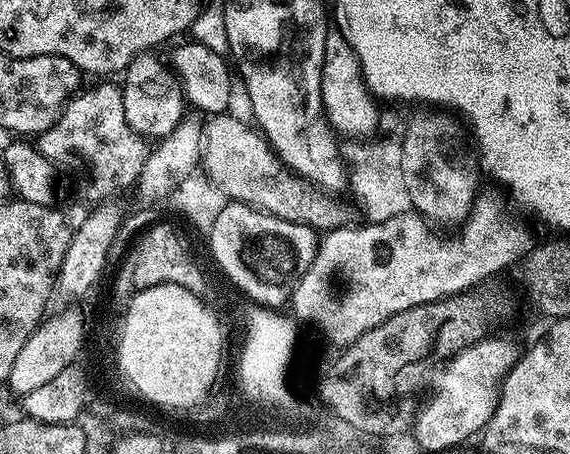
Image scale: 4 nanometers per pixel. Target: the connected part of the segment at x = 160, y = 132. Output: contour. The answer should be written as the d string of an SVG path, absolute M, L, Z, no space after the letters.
M143 54L136 57L124 73L126 79L126 84L124 83L122 88L124 118L128 118L128 126L132 126L136 135L150 142L164 140L184 119L182 85L173 71L163 64L154 57L154 54Z

